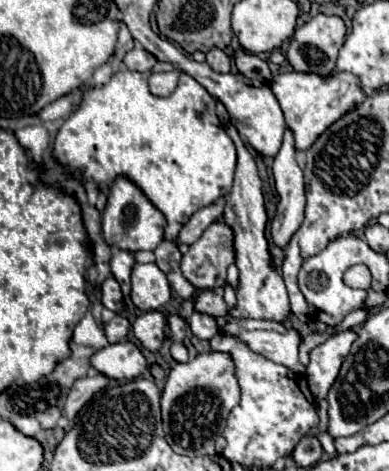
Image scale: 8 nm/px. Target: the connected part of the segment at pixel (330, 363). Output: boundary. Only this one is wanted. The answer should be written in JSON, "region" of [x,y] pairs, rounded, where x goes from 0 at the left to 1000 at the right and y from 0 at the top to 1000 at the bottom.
{"region":[[[897,699],[887,707],[851,715],[835,728],[815,732],[799,745],[799,771],[789,775],[784,800],[789,800],[805,843],[815,851],[830,851],[841,843],[841,830],[851,826],[856,809],[866,805],[877,771],[897,754],[897,741],[913,720],[918,720],[918,703]]]}

